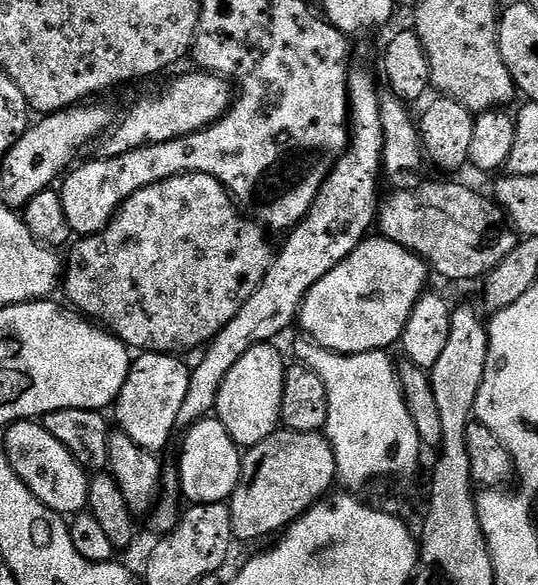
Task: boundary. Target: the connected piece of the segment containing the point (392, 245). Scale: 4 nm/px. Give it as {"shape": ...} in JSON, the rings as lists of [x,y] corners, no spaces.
{"shape":[[[381,236],[367,237],[308,292],[300,311],[300,327],[306,333],[303,335],[335,354],[397,347],[412,308],[427,289],[426,270],[427,263],[398,242]]]}

